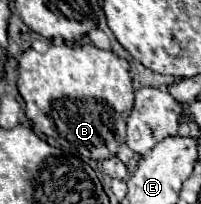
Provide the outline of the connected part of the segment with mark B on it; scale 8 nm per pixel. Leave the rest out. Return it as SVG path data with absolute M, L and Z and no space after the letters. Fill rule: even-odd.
M52 44L44 54L26 50L18 72L18 92L26 100L26 116L38 132L86 160L116 156L120 144L126 142L126 120L134 106L132 78L124 58L90 44Z

